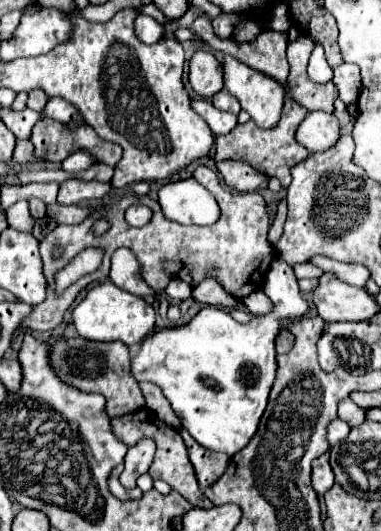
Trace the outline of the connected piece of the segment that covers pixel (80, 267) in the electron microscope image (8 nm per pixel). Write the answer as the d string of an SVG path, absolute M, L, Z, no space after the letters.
M87 247L81 253L77 253L63 269L59 269L53 279L55 279L55 293L61 295L69 285L79 281L85 275L95 273L101 267L105 251L99 247Z

